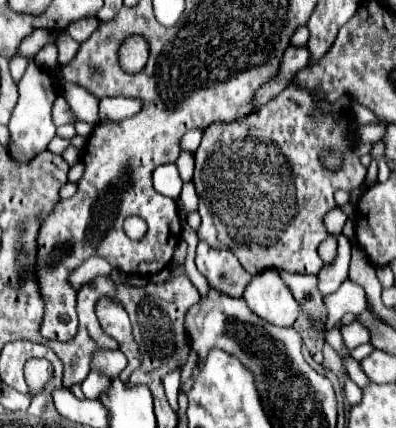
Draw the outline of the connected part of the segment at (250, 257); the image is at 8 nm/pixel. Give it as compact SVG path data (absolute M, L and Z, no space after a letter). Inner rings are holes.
M298 88L282 90L242 122L208 126L194 154L194 186L202 216L198 238L206 240L212 248L232 250L252 276L272 266L296 274L318 274L322 266L318 246L328 236L322 220L328 210L336 208L334 192L352 192L366 178L366 168L352 148L352 114L322 116L314 126L312 114L318 110L318 102L316 96ZM254 140L270 144L266 166L250 160L254 156ZM324 148L344 152L342 170L330 172L322 168L318 156Z

